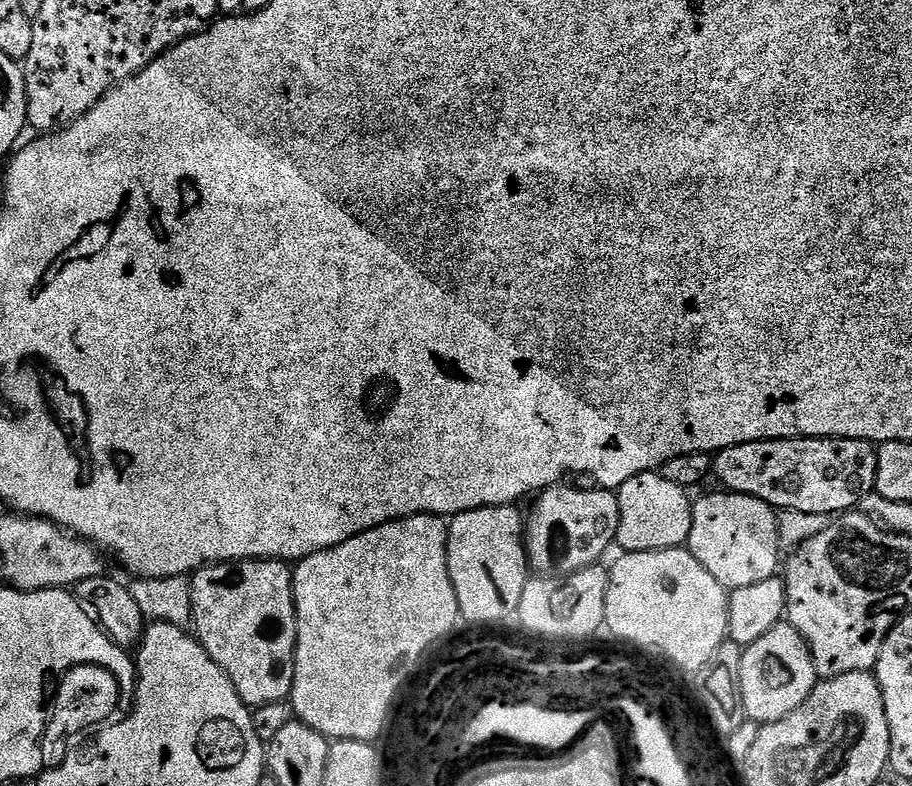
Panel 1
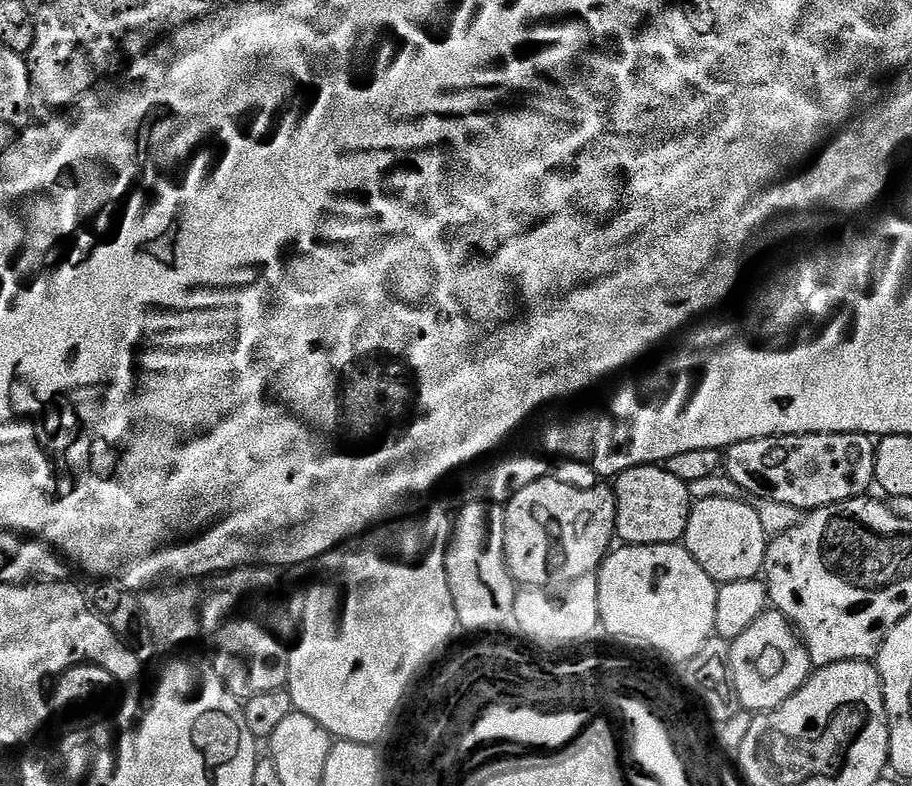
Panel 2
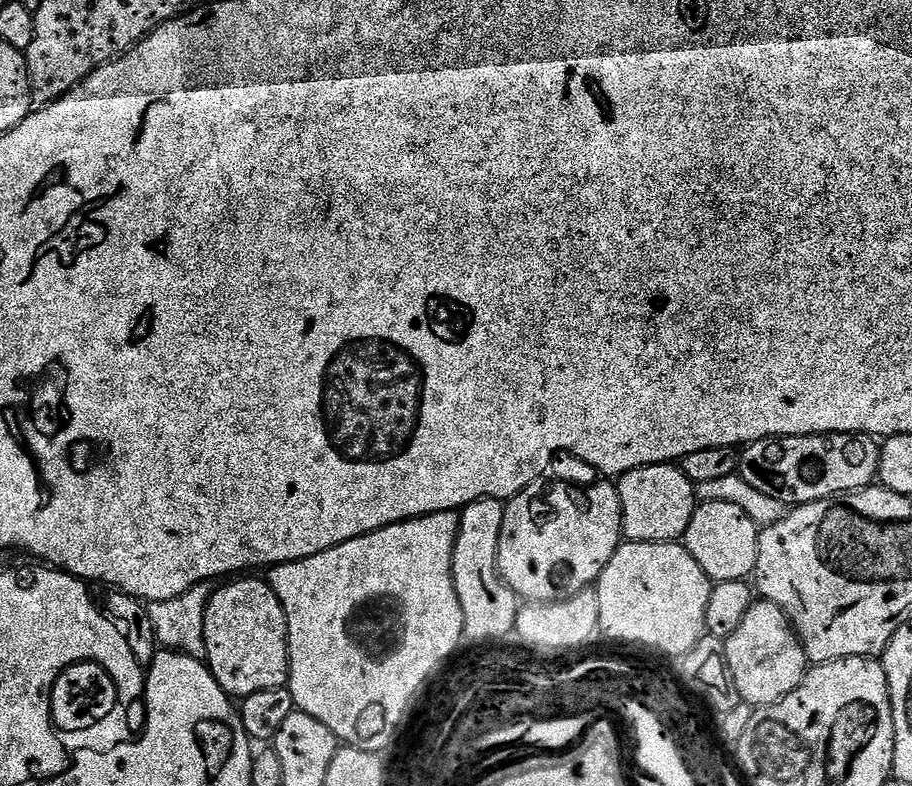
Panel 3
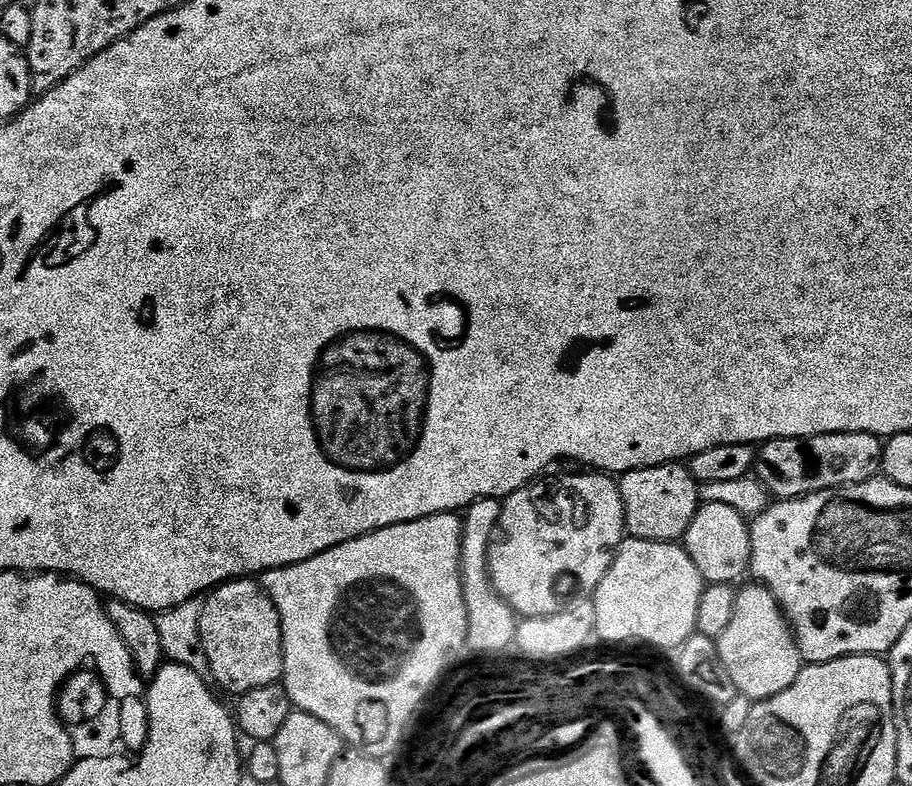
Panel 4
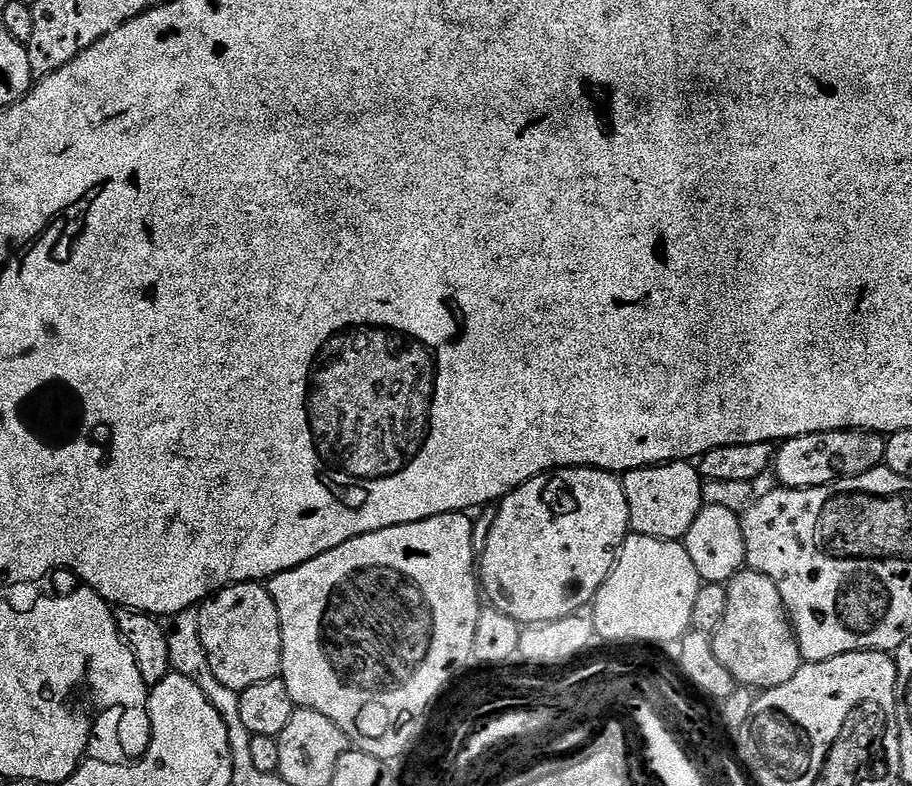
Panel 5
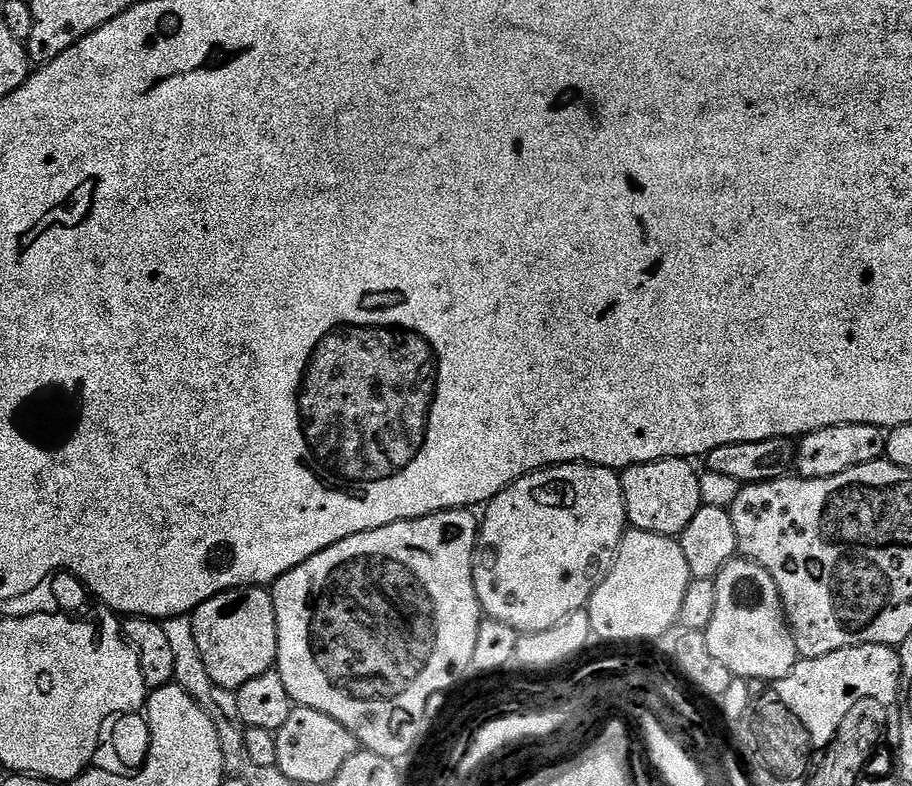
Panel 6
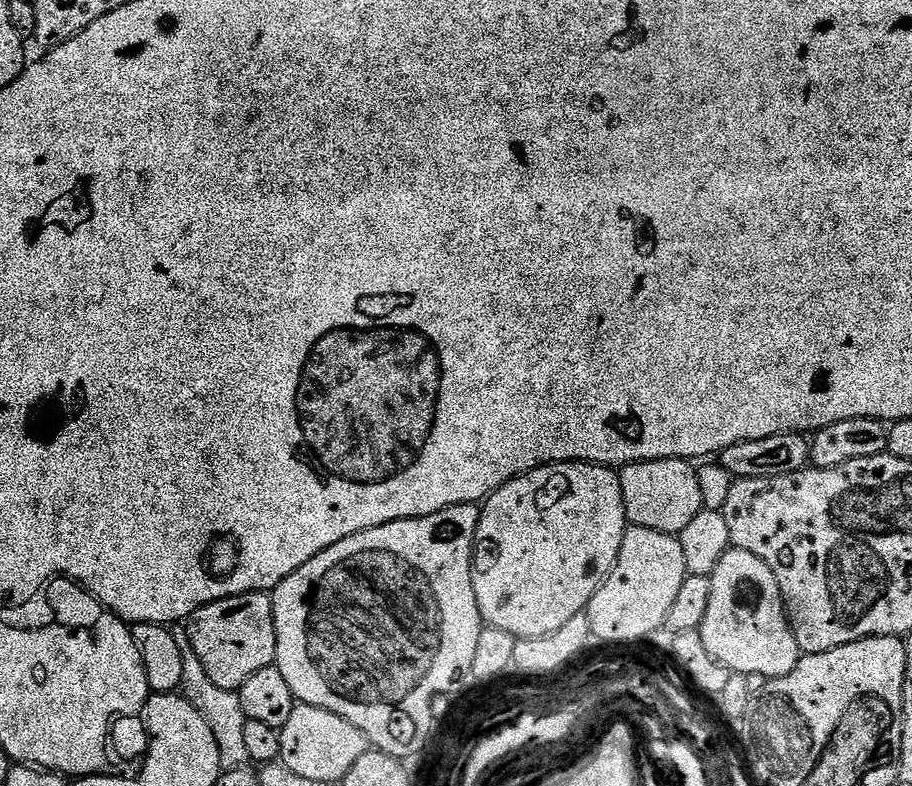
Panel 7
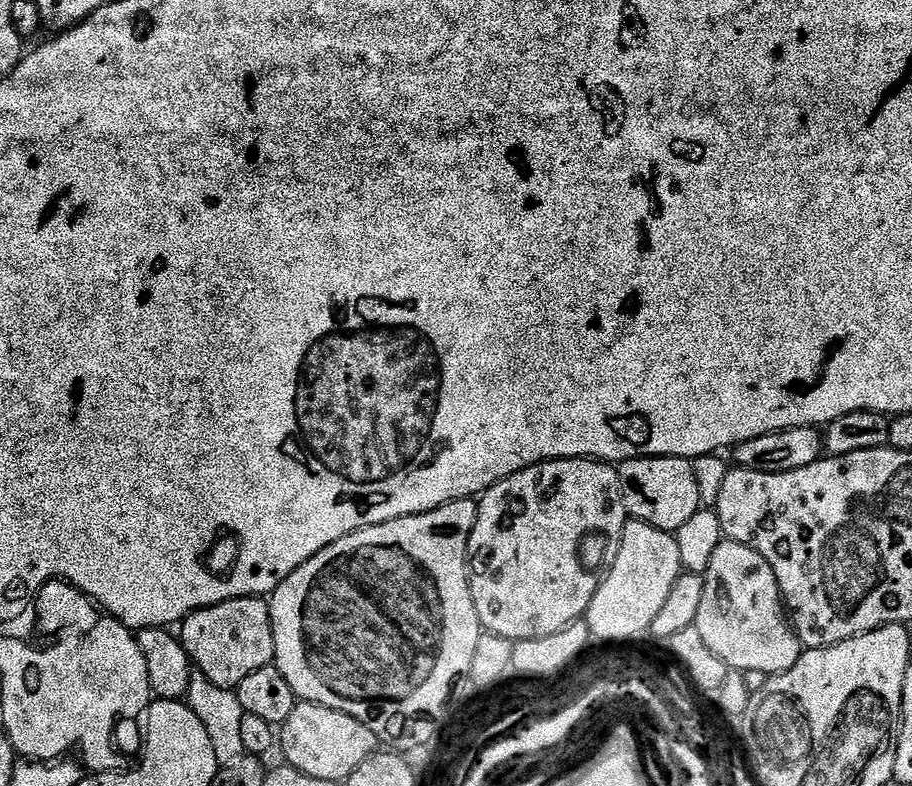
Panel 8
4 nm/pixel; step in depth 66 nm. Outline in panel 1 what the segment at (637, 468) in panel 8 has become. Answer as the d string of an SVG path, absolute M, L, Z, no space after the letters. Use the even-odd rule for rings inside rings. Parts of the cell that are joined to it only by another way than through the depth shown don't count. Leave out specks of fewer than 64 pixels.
M659 471L643 472L632 476L616 492L618 498L618 510L620 521L616 531L615 543L621 544L624 552L653 552L654 550L666 550L667 548L683 548L690 538L690 526L692 525L693 497L682 486L670 482L660 475Z

